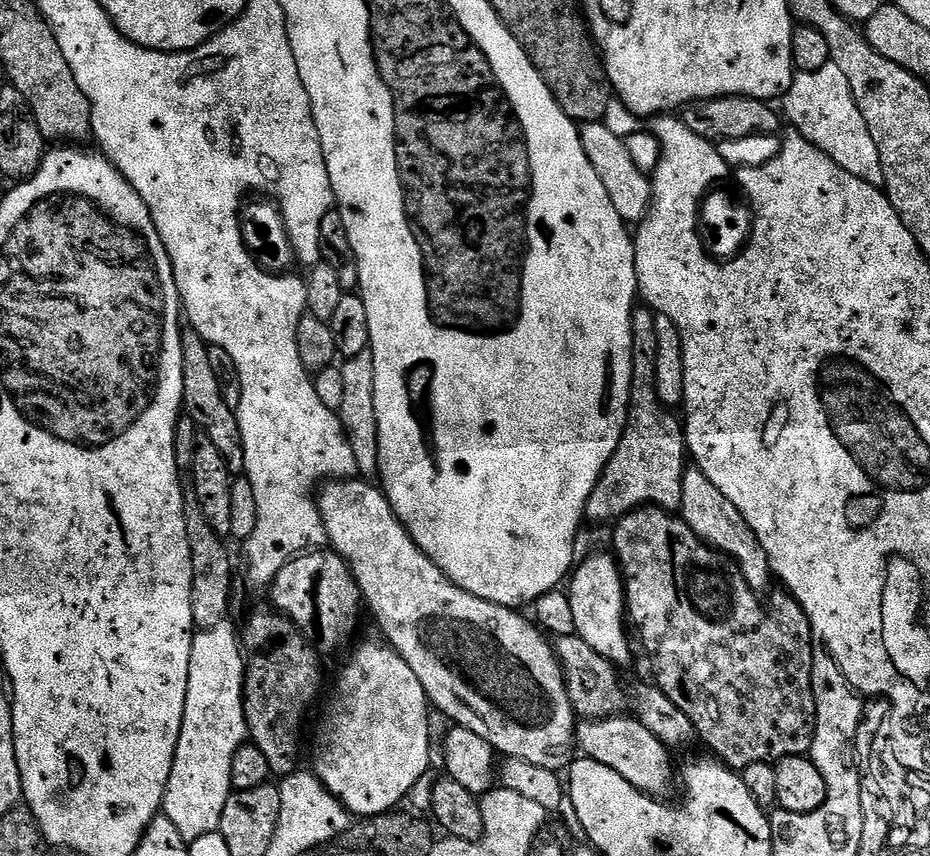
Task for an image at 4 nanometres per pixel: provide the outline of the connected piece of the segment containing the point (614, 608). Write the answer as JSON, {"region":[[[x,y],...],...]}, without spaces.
{"region":[[[600,550],[581,559],[571,573],[566,591],[570,598],[571,610],[574,613],[576,635],[582,637],[586,646],[590,646],[598,654],[602,654],[602,658],[606,658],[610,663],[617,666],[630,663],[632,644],[628,641],[630,628],[626,623],[624,575],[620,572],[620,565],[616,563],[615,555]]]}

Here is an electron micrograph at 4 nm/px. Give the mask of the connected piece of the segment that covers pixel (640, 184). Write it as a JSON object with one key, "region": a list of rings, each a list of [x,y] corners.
{"region":[[[603,121],[581,125],[580,141],[591,166],[602,181],[602,186],[606,188],[614,210],[618,211],[625,223],[636,224],[644,219],[652,202],[651,179],[634,165],[634,158],[631,157],[630,150],[627,150],[623,137],[606,125]]]}

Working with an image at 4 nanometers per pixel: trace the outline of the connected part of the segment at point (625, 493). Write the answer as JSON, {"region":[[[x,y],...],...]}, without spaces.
{"region":[[[647,306],[632,309],[632,396],[628,400],[628,421],[618,450],[602,470],[586,502],[584,514],[593,525],[611,525],[635,508],[655,506],[675,513],[682,506],[686,428],[681,417],[665,408],[658,398],[654,382],[658,350],[656,318],[657,313]]]}

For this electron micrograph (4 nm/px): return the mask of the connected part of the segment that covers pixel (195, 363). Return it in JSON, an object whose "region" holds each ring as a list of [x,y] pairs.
{"region":[[[185,331],[182,335],[182,390],[184,391],[183,411],[194,418],[197,429],[214,446],[218,446],[218,454],[228,463],[228,468],[234,474],[243,473],[244,447],[242,446],[242,434],[236,421],[236,413],[226,402],[222,390],[218,386],[218,378],[214,375],[214,369],[210,363],[208,353],[210,345],[194,331]]]}

